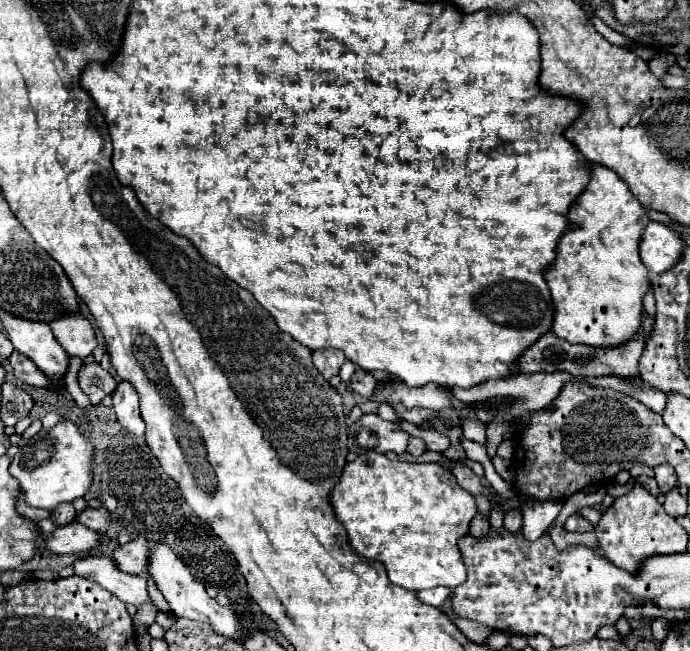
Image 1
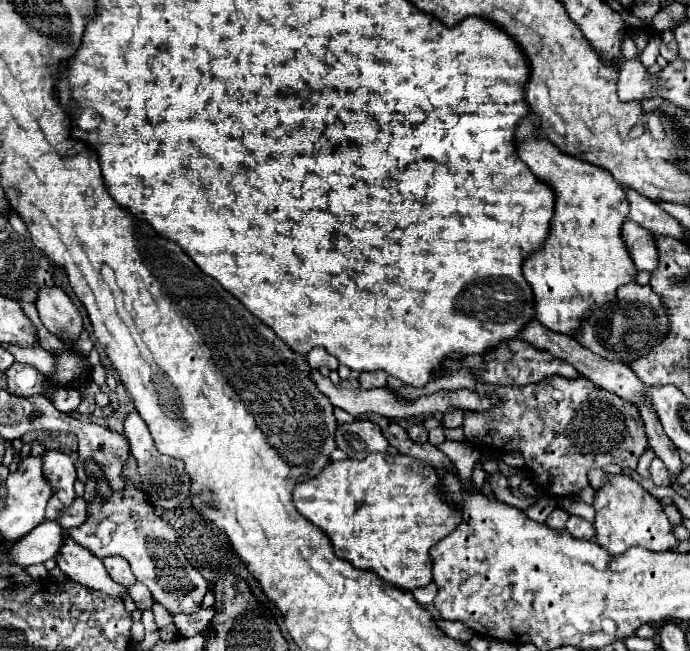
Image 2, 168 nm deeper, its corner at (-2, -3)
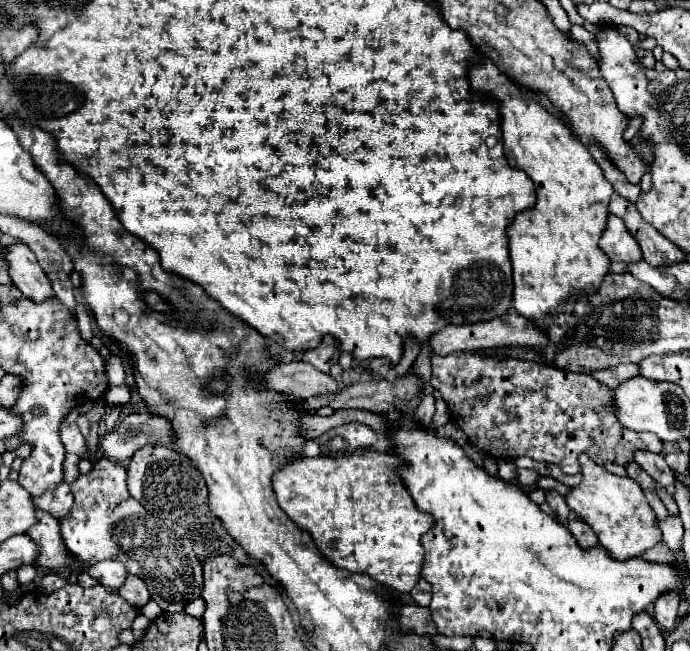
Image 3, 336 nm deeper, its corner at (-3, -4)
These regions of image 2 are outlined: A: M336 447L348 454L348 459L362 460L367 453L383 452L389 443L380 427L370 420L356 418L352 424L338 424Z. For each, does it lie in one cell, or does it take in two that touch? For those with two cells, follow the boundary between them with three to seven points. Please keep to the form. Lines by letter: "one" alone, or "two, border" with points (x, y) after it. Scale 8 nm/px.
A: one

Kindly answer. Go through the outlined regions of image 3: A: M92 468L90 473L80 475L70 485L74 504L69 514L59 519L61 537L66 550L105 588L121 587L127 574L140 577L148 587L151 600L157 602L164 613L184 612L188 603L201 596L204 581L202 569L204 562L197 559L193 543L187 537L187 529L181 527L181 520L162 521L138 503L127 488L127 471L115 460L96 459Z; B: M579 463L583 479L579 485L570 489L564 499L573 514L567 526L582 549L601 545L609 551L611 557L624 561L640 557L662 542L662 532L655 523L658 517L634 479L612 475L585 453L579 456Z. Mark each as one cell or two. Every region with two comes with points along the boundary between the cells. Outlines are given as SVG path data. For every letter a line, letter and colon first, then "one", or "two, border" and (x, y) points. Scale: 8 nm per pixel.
A: two, border (85, 568), (100, 560), (113, 559), (118, 560), (128, 573)
B: two, border (573, 515), (577, 515), (593, 531), (598, 544)

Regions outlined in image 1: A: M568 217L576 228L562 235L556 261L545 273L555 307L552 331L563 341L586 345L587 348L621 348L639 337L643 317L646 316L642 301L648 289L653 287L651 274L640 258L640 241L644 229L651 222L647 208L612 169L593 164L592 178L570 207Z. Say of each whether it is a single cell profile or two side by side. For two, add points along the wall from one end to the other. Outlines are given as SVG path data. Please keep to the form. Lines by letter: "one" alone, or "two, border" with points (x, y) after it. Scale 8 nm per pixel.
A: one

